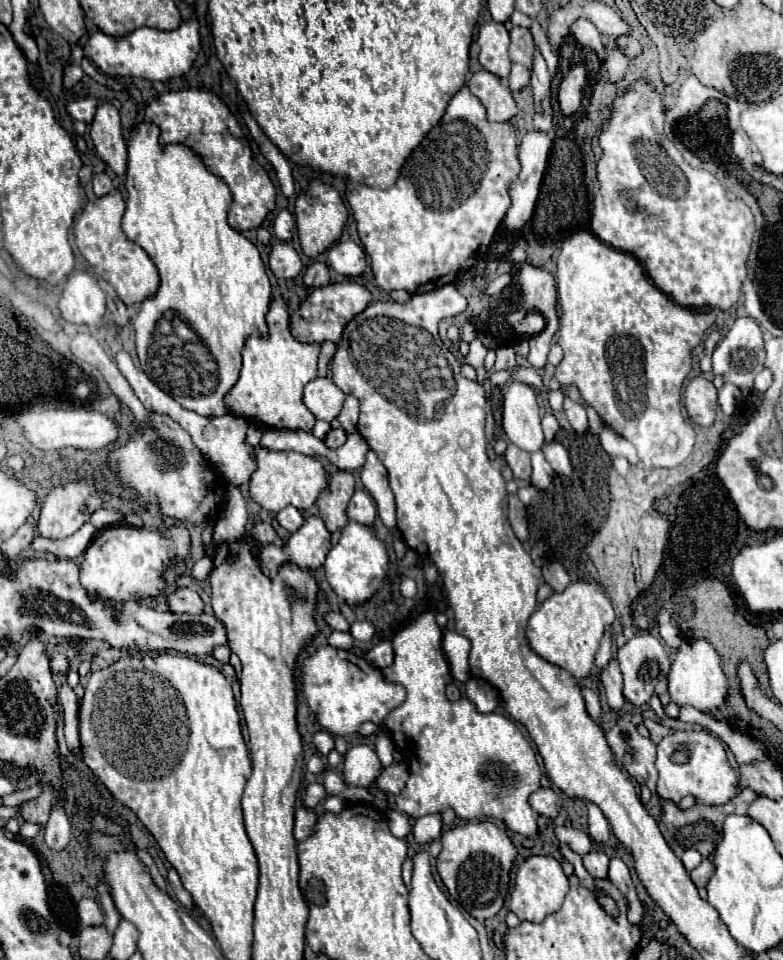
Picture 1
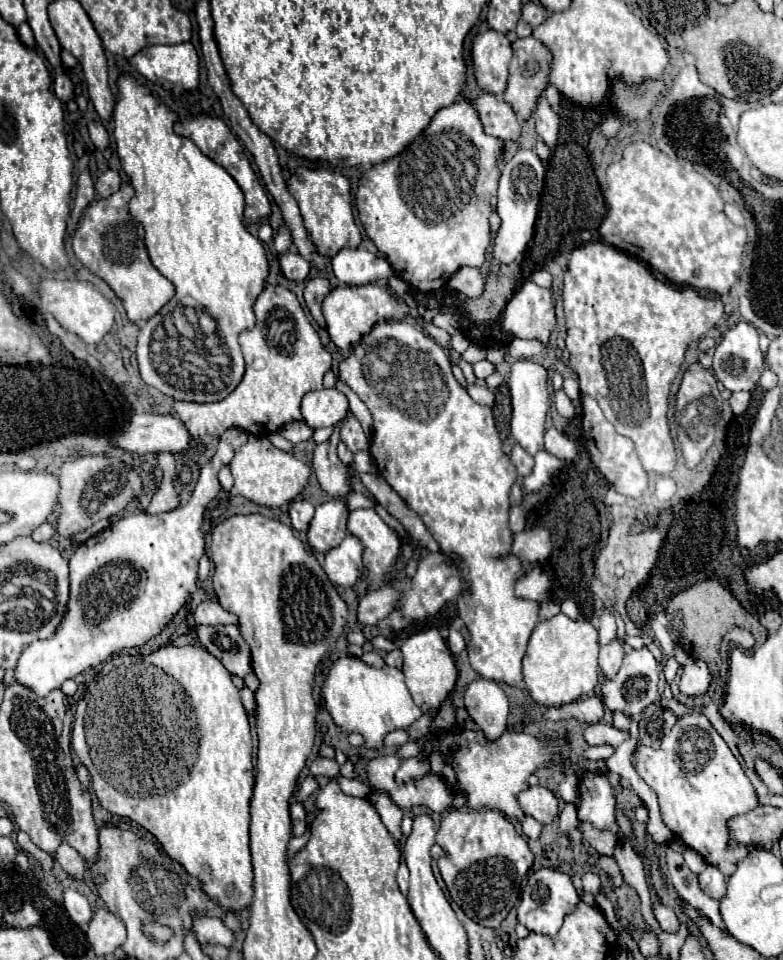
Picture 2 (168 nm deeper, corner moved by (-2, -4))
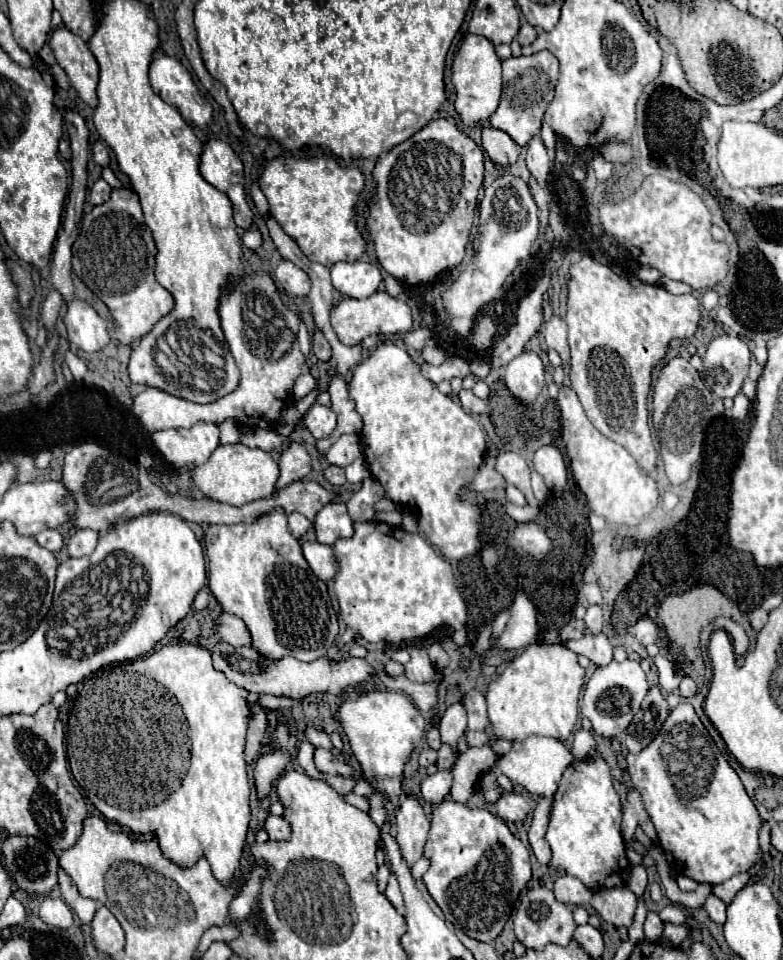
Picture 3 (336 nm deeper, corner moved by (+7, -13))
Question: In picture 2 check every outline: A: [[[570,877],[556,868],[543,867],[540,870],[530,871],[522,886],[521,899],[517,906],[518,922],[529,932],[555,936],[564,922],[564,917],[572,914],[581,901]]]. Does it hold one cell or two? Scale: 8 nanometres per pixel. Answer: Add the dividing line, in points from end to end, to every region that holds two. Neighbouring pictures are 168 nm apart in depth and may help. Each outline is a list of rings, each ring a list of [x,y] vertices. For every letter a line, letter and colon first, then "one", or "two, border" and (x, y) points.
A: one

